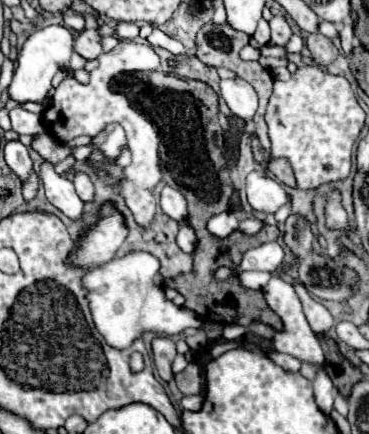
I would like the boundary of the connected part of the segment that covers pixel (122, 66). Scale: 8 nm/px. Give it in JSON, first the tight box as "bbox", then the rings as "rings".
{"bbox":[44,41,160,225],"rings":[[[120,41],[110,53],[104,53],[98,57],[98,67],[90,71],[90,83],[82,85],[74,77],[64,79],[52,97],[52,105],[44,111],[44,123],[50,129],[50,133],[58,141],[70,141],[80,135],[96,135],[104,129],[108,123],[118,123],[124,127],[128,137],[128,149],[132,153],[132,163],[124,169],[126,181],[120,183],[120,193],[126,199],[126,205],[134,213],[134,219],[140,225],[150,225],[156,213],[156,197],[152,195],[152,189],[160,183],[160,157],[158,157],[158,145],[160,137],[154,125],[138,113],[130,101],[124,97],[124,93],[112,91],[112,81],[120,73],[132,73],[132,71],[156,71],[160,67],[160,59],[154,53],[154,49],[146,43],[138,41]]]}

